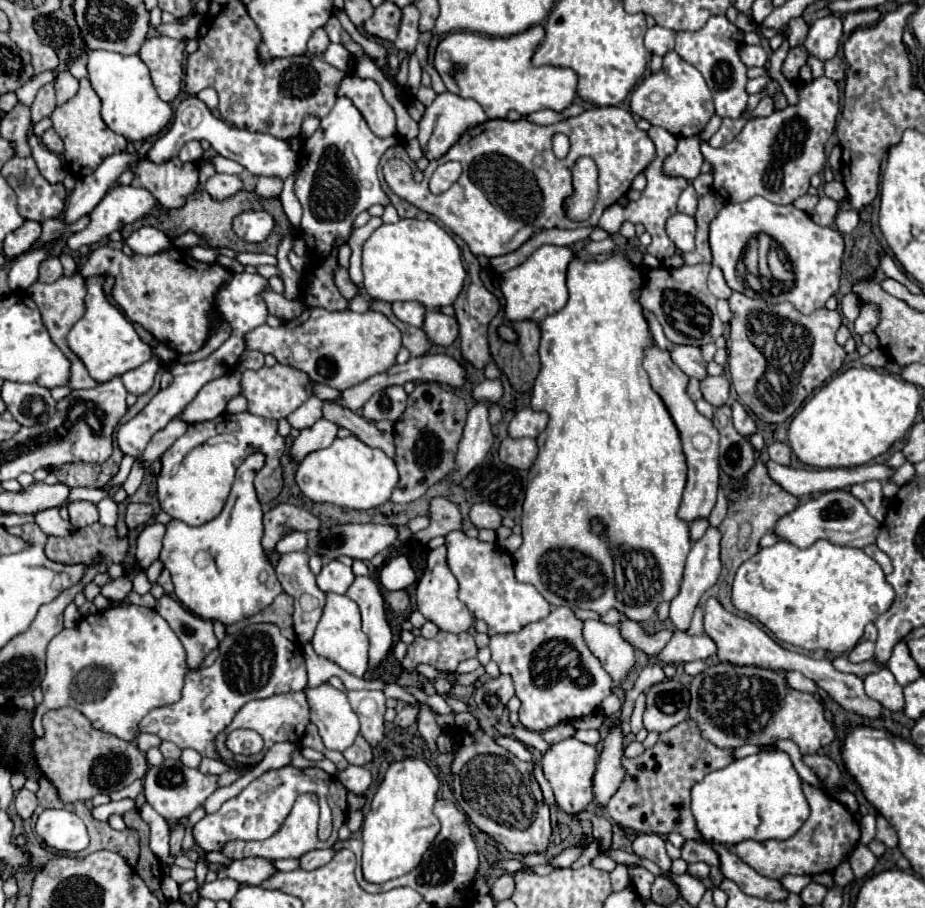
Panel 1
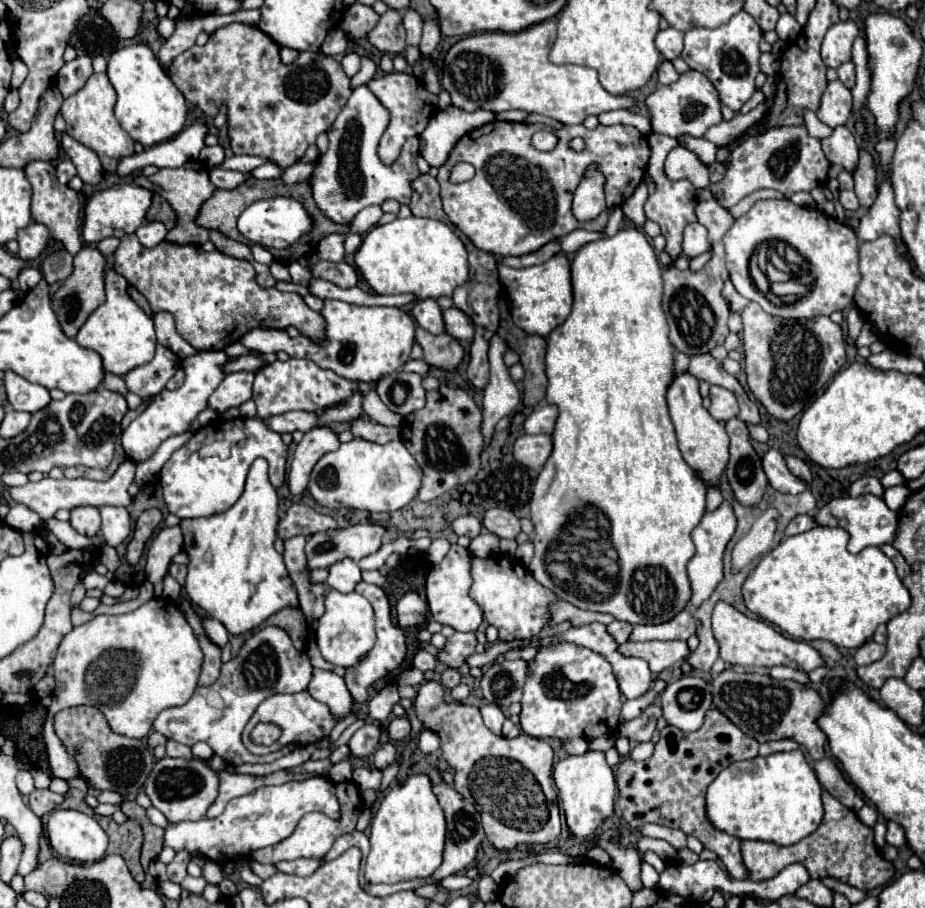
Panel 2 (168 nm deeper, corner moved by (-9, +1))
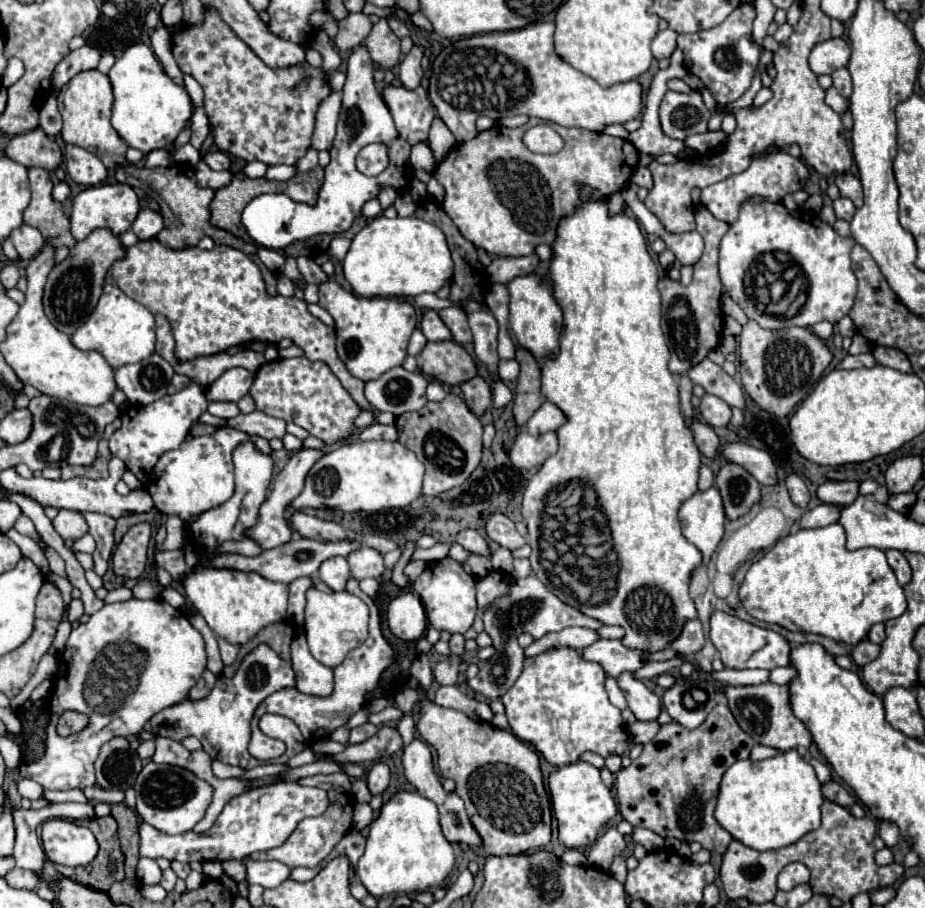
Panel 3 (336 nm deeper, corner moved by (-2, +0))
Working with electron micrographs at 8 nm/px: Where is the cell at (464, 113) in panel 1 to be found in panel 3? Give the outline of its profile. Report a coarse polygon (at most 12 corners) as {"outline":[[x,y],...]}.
{"outline":[[426,142],[412,146],[410,166],[414,170],[436,168]]}

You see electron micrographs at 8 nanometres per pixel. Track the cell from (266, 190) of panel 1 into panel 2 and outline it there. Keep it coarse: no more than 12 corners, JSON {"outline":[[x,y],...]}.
{"outline":[[295,163],[285,167],[281,181],[295,185],[307,181],[313,163]]}

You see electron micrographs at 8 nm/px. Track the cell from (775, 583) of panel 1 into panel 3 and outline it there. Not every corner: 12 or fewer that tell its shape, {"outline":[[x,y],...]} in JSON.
{"outline":[[842,524],[780,538],[748,614],[856,646],[906,610],[886,554]]}

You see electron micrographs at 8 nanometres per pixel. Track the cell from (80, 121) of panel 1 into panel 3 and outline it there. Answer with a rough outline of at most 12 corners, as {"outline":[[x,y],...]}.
{"outline":[[98,70],[58,94],[62,138],[124,166],[128,144],[110,124],[112,86]]}

